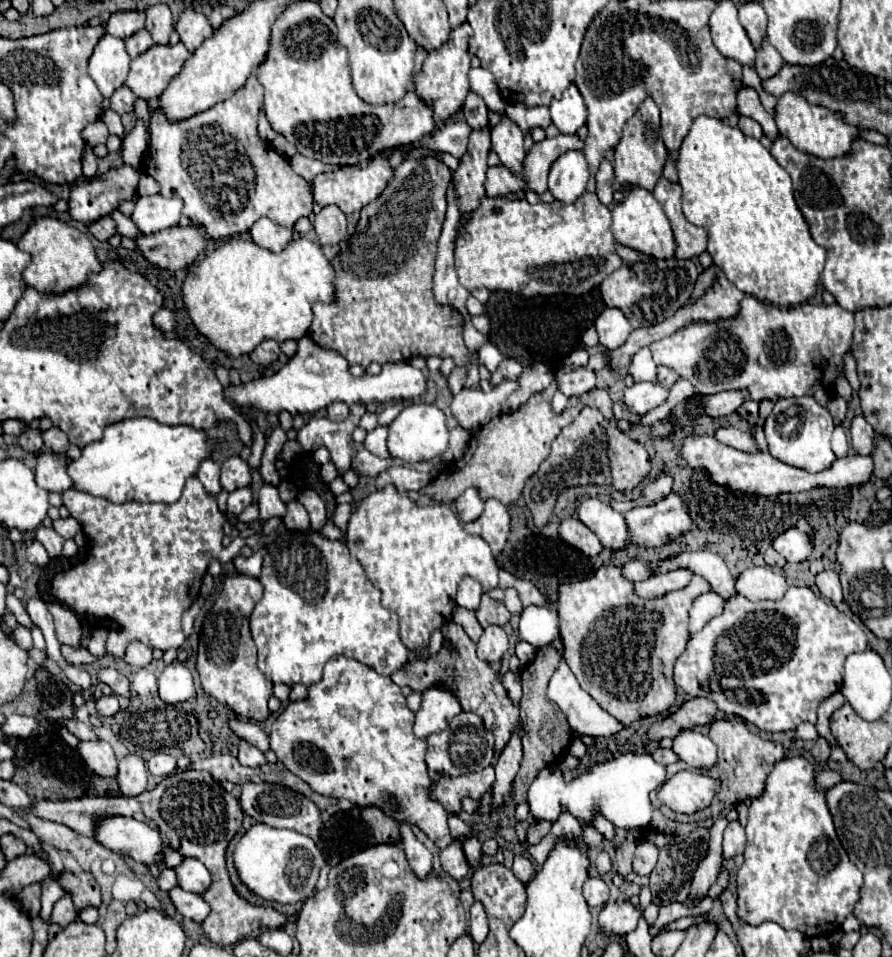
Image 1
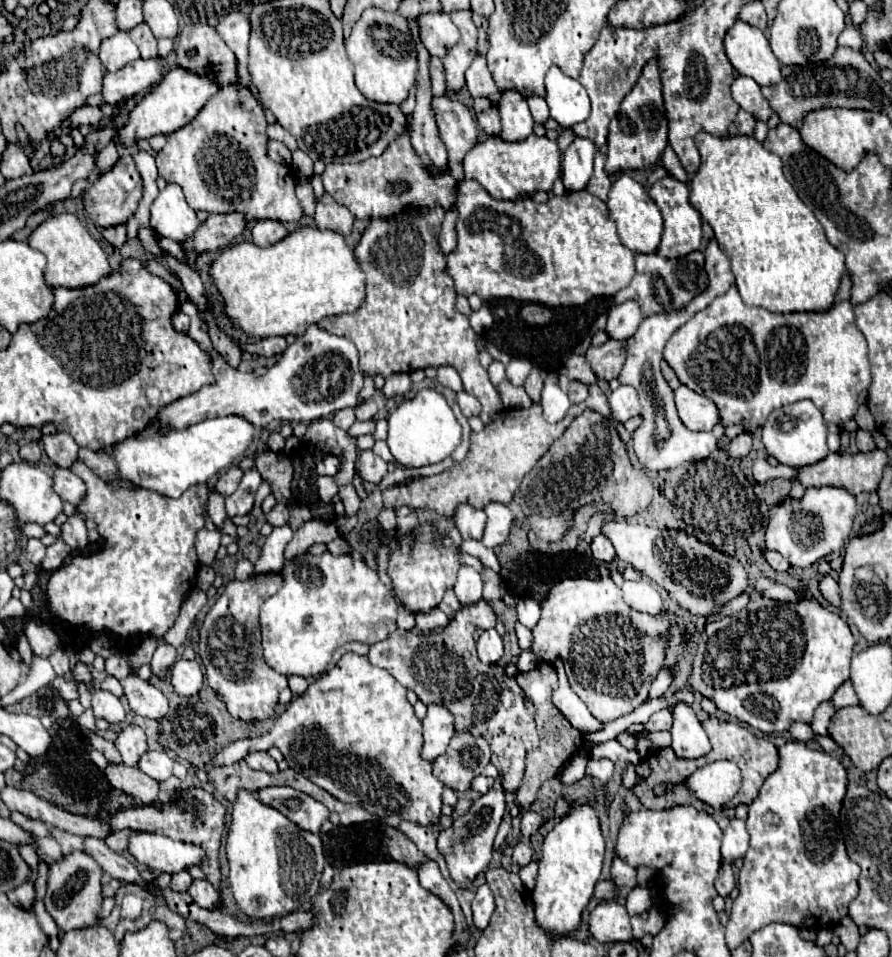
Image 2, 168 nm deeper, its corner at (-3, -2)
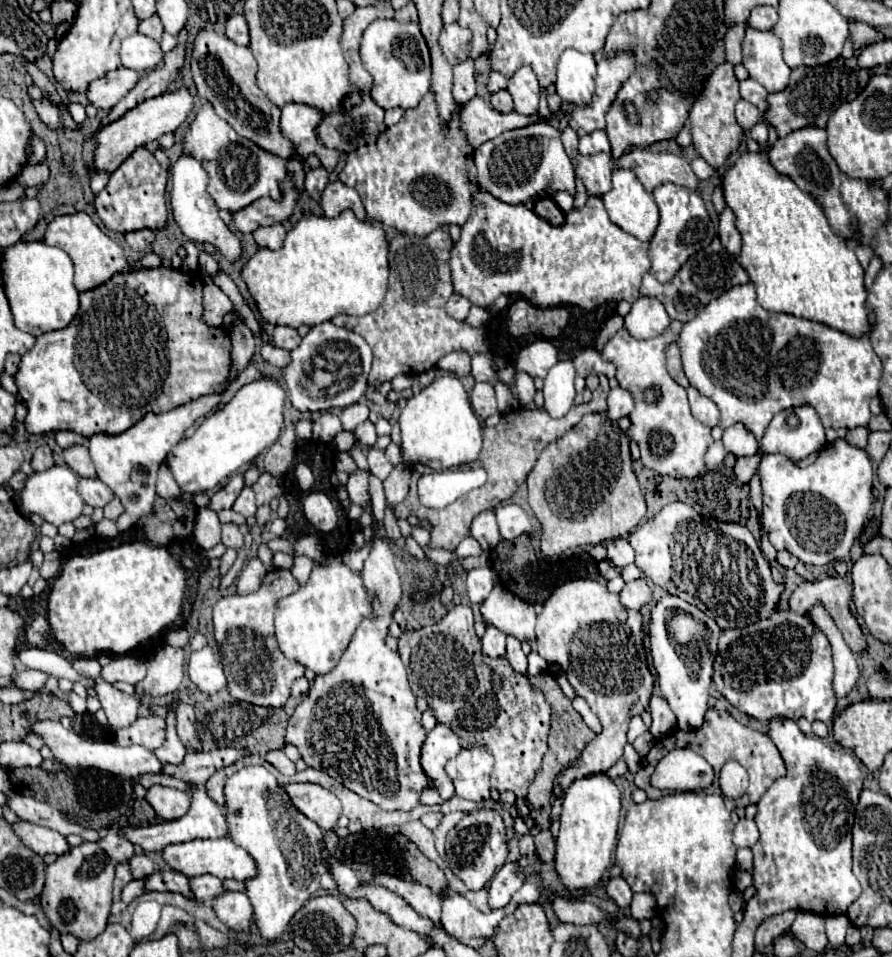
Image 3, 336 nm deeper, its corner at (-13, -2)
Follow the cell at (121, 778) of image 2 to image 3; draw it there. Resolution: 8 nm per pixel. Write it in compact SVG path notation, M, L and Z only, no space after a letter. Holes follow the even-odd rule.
M152 786L146 790L146 800L164 820L176 820L186 814L190 806L190 792L182 792L166 786Z

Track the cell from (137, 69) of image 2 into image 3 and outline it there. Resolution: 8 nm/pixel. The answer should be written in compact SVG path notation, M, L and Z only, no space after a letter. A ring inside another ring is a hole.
M120 66L112 72L108 72L104 78L92 82L92 86L88 86L86 96L90 98L90 102L96 108L110 110L112 106L116 106L116 102L120 98L124 98L136 86L138 80L140 80L138 72Z

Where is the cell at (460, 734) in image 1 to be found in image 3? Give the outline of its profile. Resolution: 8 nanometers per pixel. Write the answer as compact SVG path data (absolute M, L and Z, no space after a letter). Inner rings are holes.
M484 746L462 748L456 758L446 764L446 774L452 778L456 796L466 800L490 798L490 770L494 758Z

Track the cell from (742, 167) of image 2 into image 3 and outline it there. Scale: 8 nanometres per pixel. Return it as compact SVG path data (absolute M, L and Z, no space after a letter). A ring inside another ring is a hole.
M744 152L740 154L740 158L728 168L728 172L722 176L722 190L724 190L724 200L726 200L726 206L736 214L736 228L738 232L742 234L742 252L740 252L740 264L742 268L748 272L750 280L754 282L756 290L758 290L758 304L762 308L766 308L768 312L784 312L784 314L792 314L792 316L798 316L798 318L806 318L806 320L814 320L814 322L822 322L830 328L836 328L840 332L846 332L850 336L862 336L862 334L868 334L870 330L870 320L868 320L868 308L866 308L866 288L864 288L864 270L862 266L858 266L858 260L856 260L856 254L854 250L846 244L846 240L842 240L840 236L836 236L832 230L830 230L830 224L824 216L824 212L820 210L820 206L814 202L814 198L810 194L806 194L804 190L800 190L792 178L788 176L782 176L766 158L764 158L764 152Z

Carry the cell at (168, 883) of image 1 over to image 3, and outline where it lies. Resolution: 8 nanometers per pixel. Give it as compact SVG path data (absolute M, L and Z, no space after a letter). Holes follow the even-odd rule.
M204 874L204 876L196 876L196 878L190 880L190 890L192 890L192 894L198 902L208 902L216 894L222 894L224 886L216 876Z

